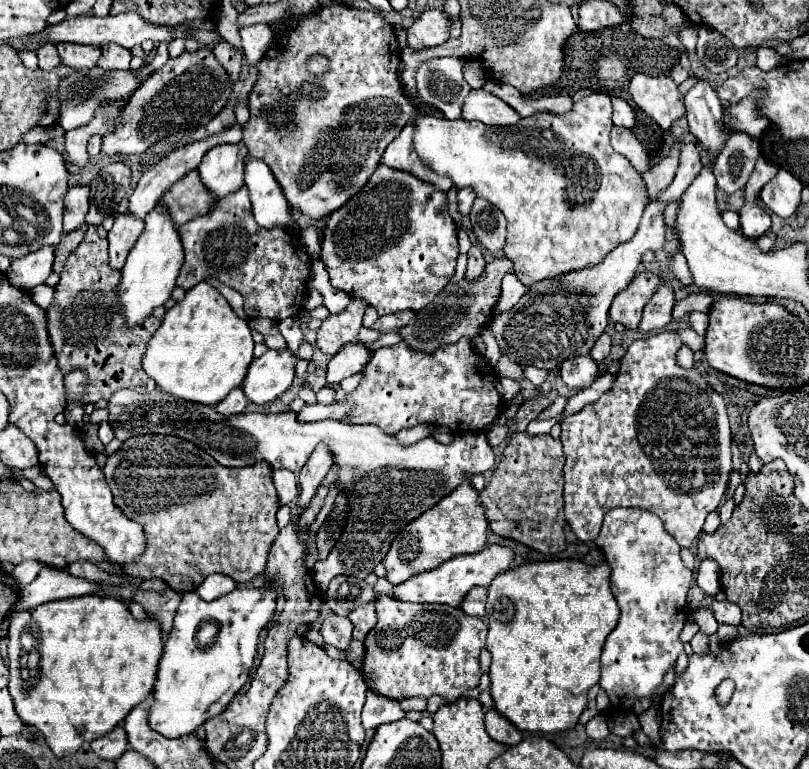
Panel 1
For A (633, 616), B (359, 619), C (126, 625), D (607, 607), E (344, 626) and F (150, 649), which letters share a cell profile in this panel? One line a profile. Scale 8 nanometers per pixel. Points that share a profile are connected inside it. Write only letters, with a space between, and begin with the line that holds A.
A
B
C F
D
E

